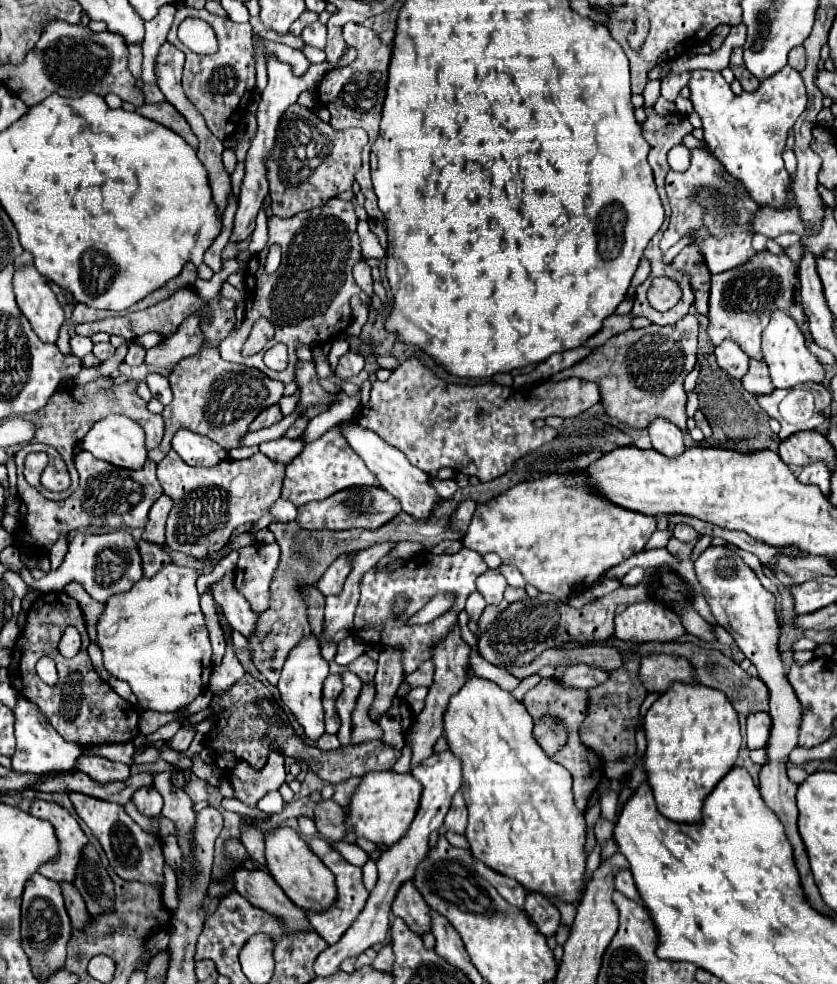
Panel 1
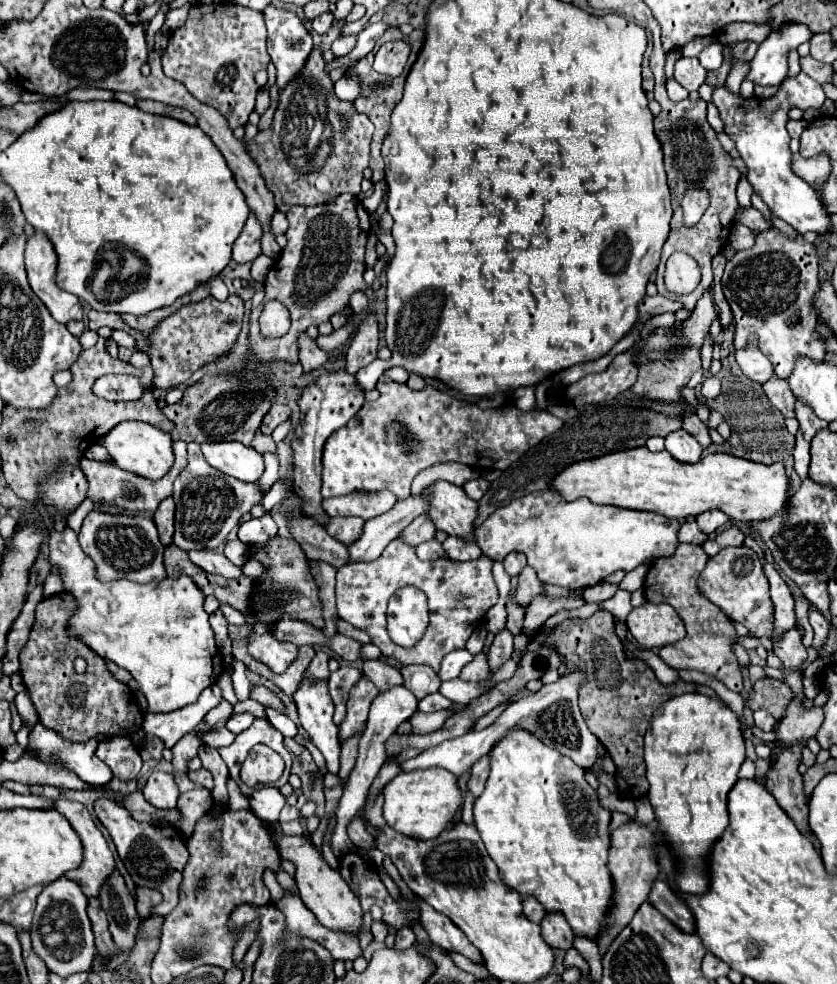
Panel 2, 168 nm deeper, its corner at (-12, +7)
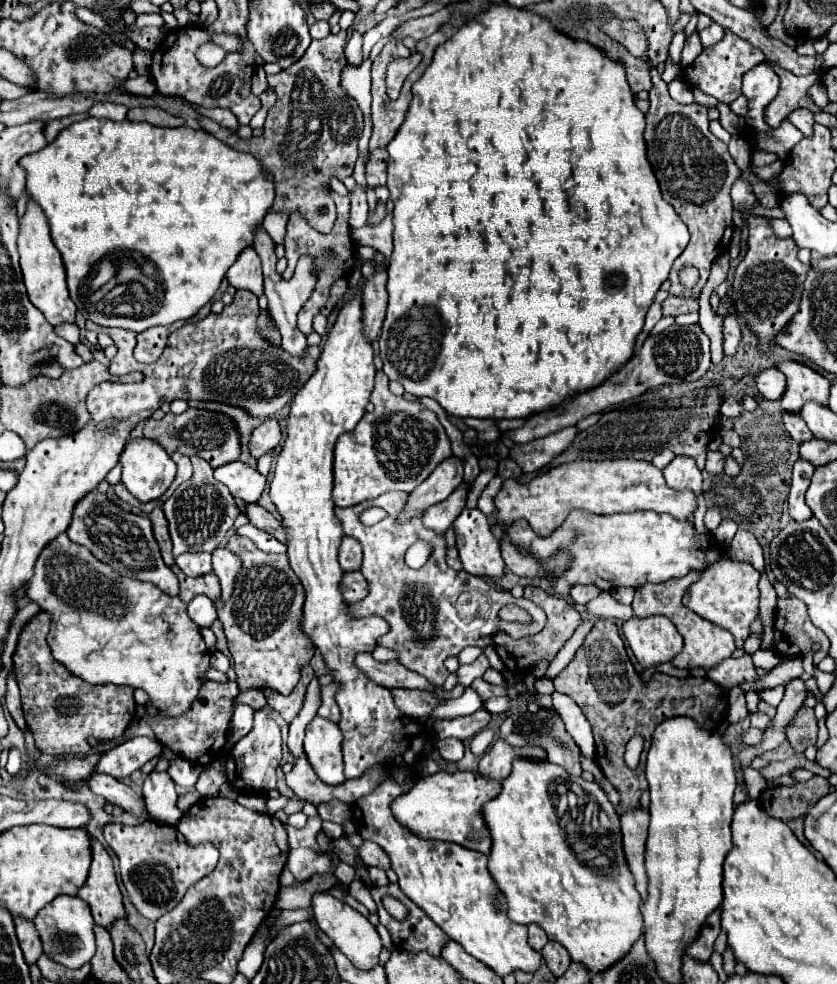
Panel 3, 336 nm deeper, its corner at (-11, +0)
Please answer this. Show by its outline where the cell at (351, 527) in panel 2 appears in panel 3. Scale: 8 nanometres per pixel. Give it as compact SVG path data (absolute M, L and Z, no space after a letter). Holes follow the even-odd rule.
M344 537L342 543L340 543L338 557L340 557L342 569L346 569L346 571L360 569L360 563L362 563L362 545L358 541L354 541L352 537Z

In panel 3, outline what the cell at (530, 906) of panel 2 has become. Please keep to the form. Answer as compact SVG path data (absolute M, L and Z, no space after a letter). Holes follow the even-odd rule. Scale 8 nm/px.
M530 923L530 925L528 925L528 943L530 943L536 951L540 951L540 949L546 945L546 941L548 941L546 931L542 931L542 927L536 927L536 923Z

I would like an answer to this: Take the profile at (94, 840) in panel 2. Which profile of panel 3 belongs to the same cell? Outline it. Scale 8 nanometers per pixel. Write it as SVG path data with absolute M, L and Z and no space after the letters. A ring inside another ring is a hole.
M96 837L92 841L92 865L86 883L78 889L78 897L90 905L92 917L98 925L108 927L110 921L126 917L122 905L122 893L118 889L116 873L108 851L100 845Z

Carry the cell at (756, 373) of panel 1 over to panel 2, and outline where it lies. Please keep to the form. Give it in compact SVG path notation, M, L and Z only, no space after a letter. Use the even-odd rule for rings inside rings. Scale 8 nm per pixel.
M773 376L769 382L763 384L765 394L769 396L771 404L785 416L785 418L793 418L795 416L795 396L787 384L787 380L781 380L777 376Z

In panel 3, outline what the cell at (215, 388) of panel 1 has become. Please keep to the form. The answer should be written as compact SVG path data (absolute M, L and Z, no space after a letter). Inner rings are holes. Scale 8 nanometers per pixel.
M186 409L180 415L166 413L160 421L148 419L144 425L144 437L154 439L162 443L162 447L172 453L172 451L182 451L184 455L192 457L198 455L206 459L212 467L220 467L222 463L230 463L234 459L240 459L242 453L242 443L240 443L240 433L232 417L216 411L204 411L204 409Z

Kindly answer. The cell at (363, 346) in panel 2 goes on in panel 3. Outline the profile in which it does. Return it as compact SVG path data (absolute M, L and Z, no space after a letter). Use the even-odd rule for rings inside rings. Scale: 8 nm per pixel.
M378 253L374 257L378 263L378 271L374 277L364 281L362 287L362 323L364 323L364 337L374 343L378 339L384 315L386 315L386 305L388 305L388 293L386 293L386 271L382 269L382 255Z

